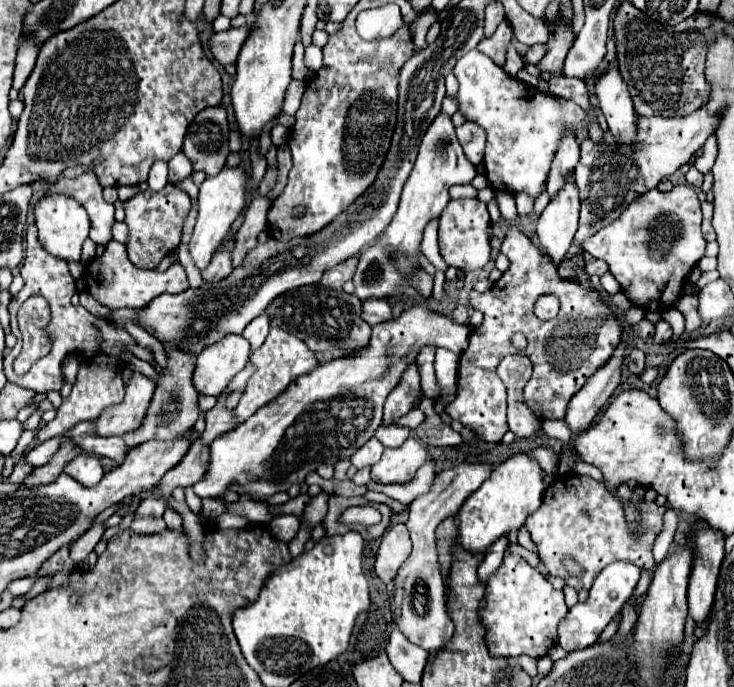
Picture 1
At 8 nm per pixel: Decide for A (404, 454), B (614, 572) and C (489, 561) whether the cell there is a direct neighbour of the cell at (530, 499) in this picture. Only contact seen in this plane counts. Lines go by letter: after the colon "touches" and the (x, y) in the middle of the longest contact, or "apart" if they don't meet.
A: apart
B: apart
C: touches (493, 543)

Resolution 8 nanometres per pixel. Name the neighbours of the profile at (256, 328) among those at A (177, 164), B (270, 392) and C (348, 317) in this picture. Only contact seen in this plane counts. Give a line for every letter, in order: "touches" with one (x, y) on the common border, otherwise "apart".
A: apart
B: touches (262, 342)
C: touches (269, 319)

